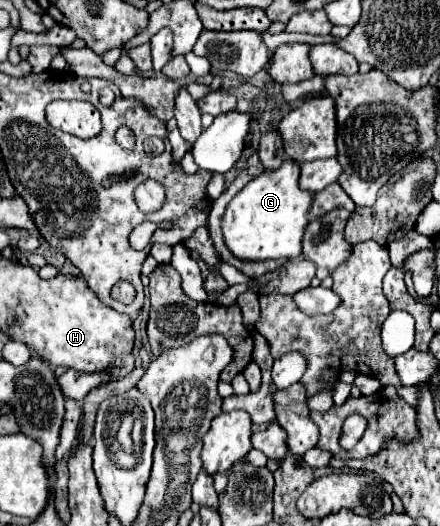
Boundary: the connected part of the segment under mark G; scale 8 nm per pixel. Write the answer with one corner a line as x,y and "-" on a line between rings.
284,159
280,169
260,173
228,203
222,219
222,231
226,245
236,257
254,261
300,257
304,229
308,227
308,211
316,193
304,193
298,181
300,165

